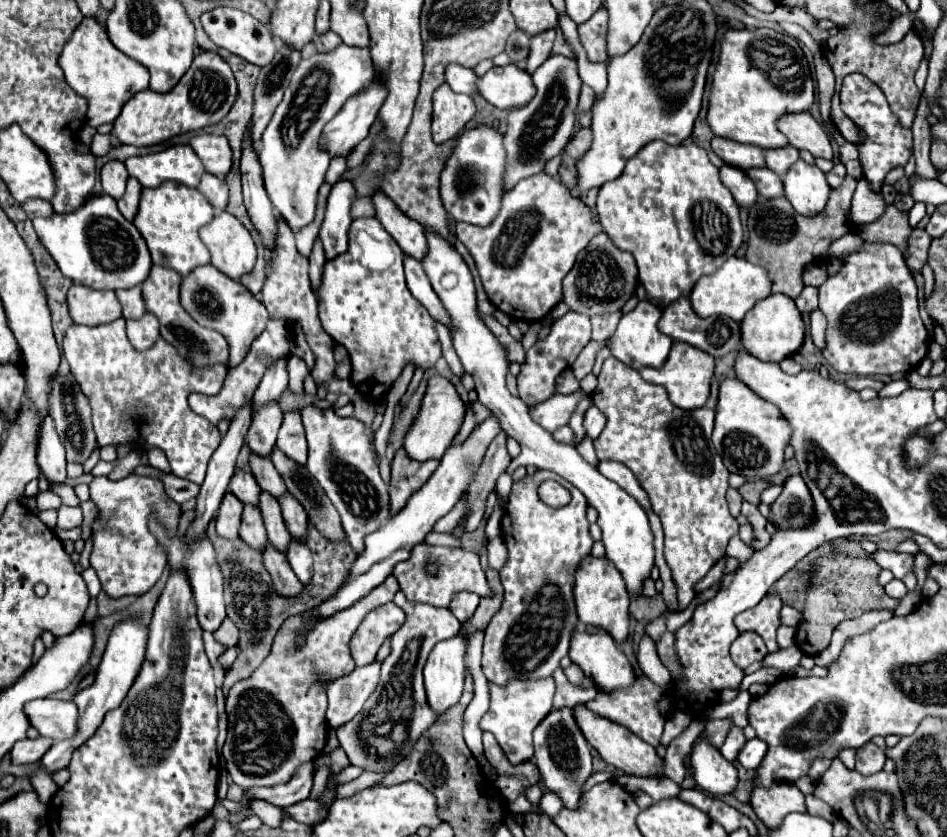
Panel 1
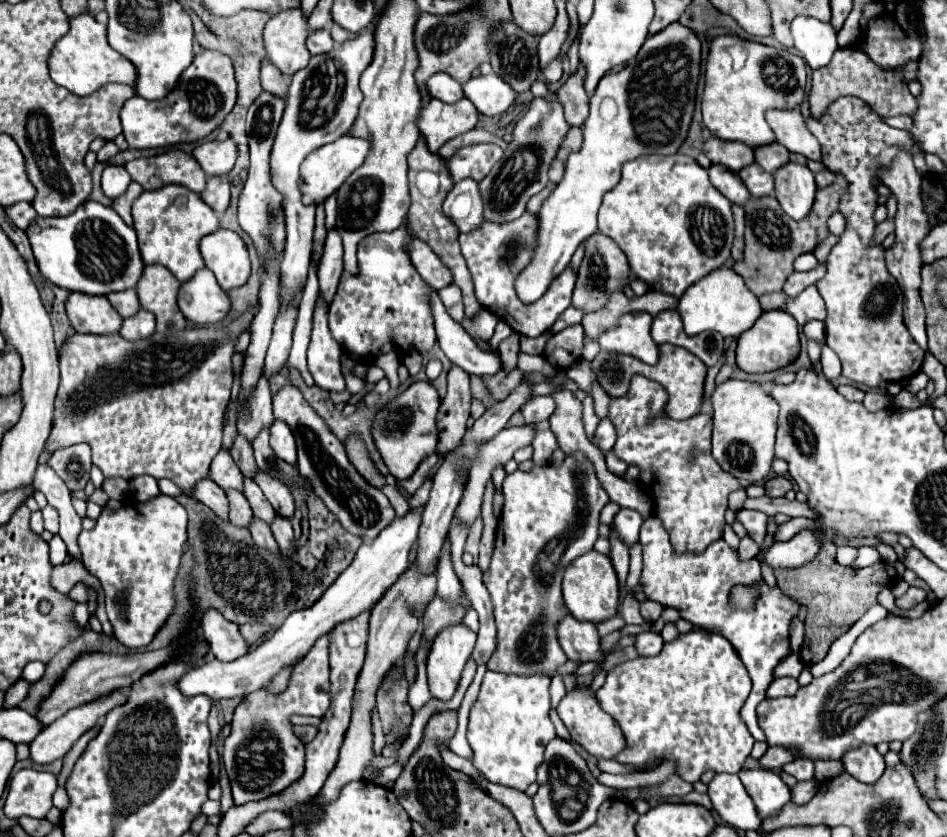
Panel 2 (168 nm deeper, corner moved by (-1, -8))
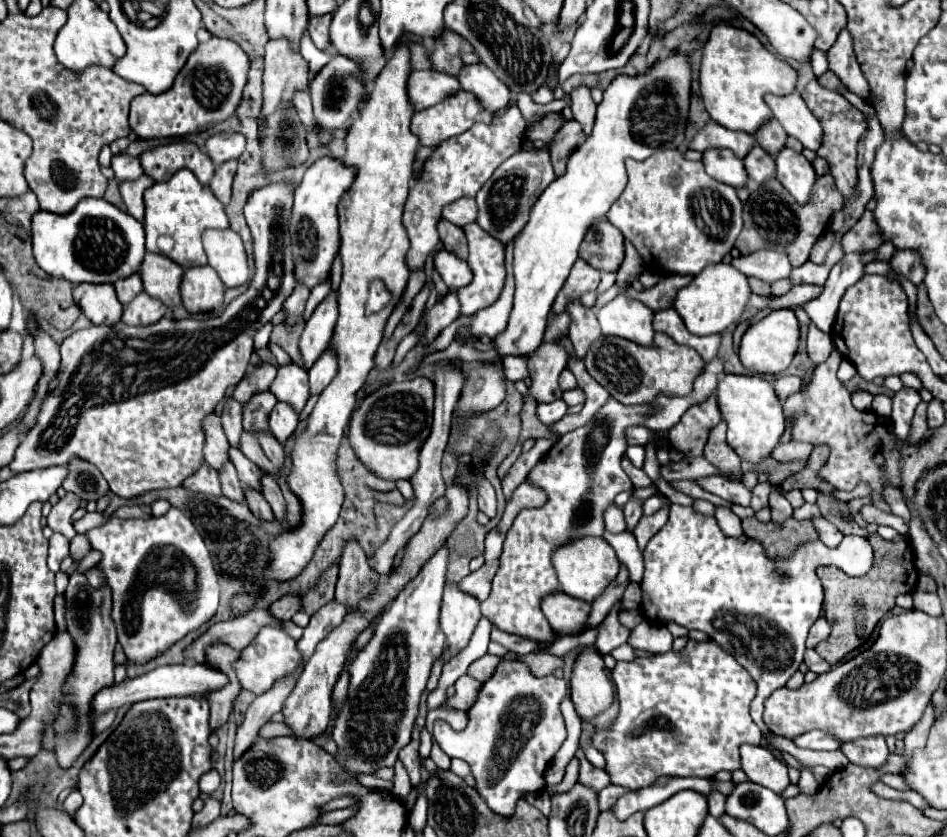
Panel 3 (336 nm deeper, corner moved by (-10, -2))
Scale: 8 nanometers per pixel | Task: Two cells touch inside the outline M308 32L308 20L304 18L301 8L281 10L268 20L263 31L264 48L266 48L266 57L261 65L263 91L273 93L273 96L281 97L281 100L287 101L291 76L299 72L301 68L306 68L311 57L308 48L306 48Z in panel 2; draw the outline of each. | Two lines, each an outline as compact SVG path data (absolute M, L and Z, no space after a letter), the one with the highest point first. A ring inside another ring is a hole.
M301 8L281 10L268 20L263 31L265 60L283 76L291 78L301 68L306 68L310 60L306 48L308 32L308 20Z
M263 60L261 65L261 86L263 91L273 93L273 96L281 97L287 101L289 95L290 78L283 76L278 68L270 64L270 61Z

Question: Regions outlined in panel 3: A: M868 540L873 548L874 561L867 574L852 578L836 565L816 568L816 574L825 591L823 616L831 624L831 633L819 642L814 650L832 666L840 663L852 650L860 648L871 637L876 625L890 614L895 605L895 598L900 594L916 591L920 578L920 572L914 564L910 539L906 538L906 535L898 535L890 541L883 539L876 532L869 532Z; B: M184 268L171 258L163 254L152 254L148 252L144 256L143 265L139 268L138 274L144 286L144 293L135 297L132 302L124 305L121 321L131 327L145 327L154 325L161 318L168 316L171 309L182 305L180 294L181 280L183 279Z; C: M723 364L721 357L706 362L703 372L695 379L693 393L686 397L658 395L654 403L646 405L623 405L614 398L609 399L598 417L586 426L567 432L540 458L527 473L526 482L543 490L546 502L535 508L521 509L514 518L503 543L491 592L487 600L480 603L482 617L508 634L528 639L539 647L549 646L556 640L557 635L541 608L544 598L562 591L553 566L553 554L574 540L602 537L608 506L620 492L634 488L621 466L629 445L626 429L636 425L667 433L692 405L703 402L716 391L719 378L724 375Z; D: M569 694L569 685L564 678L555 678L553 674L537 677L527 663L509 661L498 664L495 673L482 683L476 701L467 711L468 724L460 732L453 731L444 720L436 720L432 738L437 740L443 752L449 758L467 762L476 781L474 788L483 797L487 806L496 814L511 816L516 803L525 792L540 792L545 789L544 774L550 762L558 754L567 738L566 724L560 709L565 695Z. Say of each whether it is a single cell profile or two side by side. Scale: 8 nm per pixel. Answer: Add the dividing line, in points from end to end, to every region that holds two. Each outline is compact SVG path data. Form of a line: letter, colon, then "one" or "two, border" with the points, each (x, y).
A: one
B: two, border (144, 293), (157, 298), (169, 310)
C: one
D: one

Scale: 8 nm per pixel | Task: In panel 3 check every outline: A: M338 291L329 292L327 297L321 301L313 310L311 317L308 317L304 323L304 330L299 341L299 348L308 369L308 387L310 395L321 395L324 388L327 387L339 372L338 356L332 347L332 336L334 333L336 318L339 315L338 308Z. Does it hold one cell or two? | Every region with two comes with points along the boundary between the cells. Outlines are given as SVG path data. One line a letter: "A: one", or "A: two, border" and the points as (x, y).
A: two, border (330, 341), (319, 355), (307, 368)

